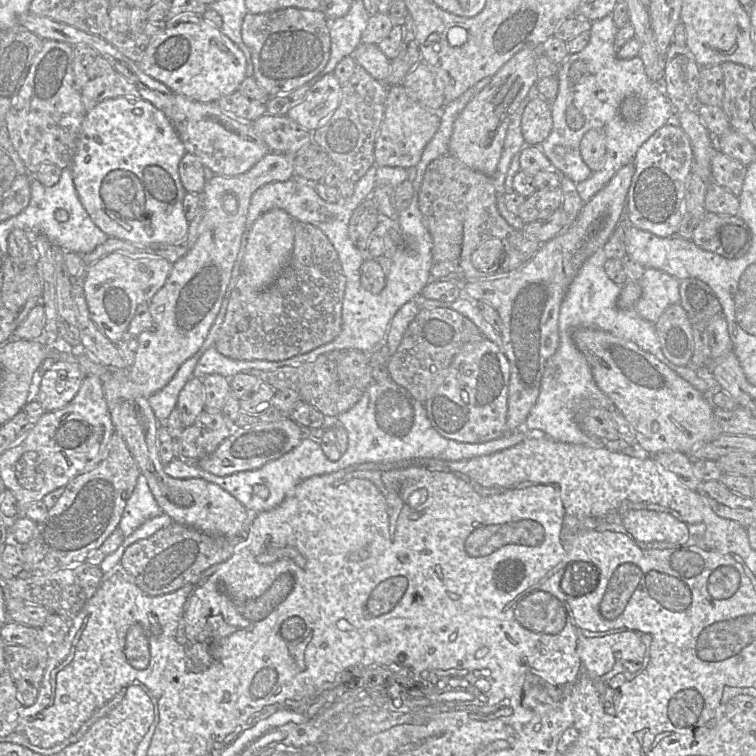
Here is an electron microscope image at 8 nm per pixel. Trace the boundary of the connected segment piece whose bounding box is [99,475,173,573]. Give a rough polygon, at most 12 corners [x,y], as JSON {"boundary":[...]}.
{"boundary":[[140,475],[118,528],[99,550],[107,573],[125,549],[168,527],[147,480]]}

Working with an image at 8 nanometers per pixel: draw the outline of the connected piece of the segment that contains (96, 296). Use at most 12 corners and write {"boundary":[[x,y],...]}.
{"boundary":[[111,253],[87,266],[91,319],[118,343],[173,263]]}

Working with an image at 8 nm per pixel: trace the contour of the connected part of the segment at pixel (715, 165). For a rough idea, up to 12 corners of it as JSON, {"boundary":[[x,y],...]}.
{"boundary":[[715,148],[713,182],[737,197],[747,166]]}

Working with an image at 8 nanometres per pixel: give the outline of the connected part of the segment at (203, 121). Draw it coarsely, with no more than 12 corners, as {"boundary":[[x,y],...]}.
{"boundary":[[178,93],[164,113],[186,152],[234,177],[270,153],[252,123]]}

